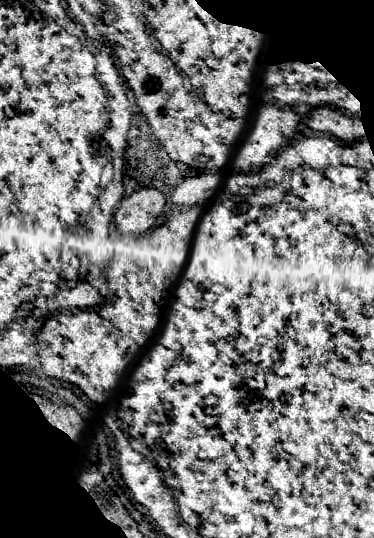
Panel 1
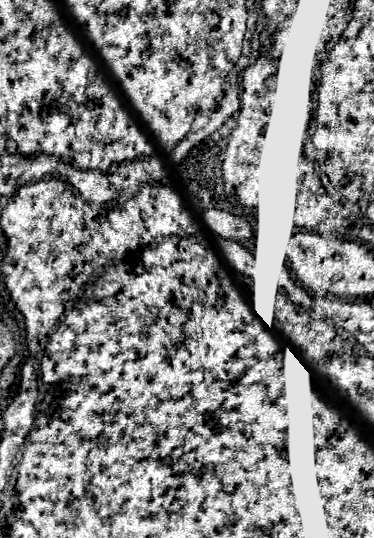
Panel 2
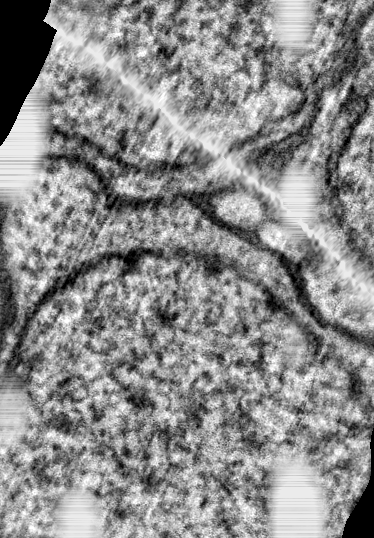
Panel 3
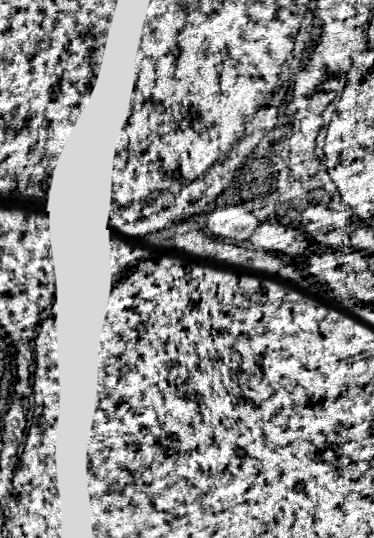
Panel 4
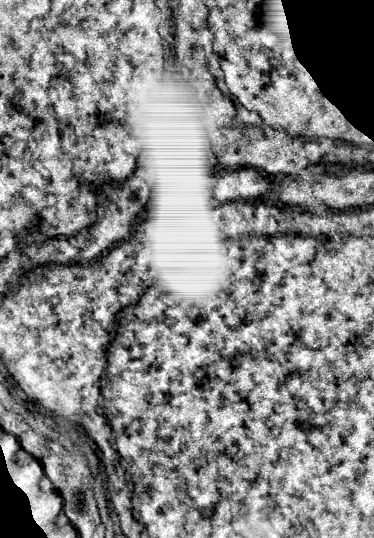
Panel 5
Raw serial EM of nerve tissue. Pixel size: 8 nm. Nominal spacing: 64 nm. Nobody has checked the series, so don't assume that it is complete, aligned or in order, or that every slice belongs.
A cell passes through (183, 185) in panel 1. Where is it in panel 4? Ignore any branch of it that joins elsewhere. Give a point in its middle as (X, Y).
(281, 239)

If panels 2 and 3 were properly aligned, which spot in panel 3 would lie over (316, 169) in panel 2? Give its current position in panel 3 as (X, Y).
(335, 196)

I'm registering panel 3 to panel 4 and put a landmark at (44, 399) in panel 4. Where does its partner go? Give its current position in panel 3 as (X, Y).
(24, 372)

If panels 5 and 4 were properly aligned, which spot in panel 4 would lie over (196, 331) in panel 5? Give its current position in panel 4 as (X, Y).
(187, 314)

